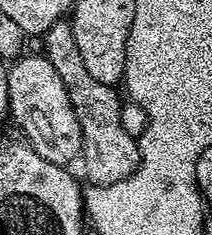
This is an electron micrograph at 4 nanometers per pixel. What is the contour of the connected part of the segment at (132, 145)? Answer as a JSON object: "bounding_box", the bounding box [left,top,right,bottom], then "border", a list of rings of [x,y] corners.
{"bounding_box":[41,18,139,187],"border":[[[61,18],[41,37],[42,54],[47,56],[49,65],[57,69],[57,77],[65,84],[65,93],[69,93],[69,101],[73,105],[73,113],[77,113],[77,121],[81,125],[81,164],[86,181],[93,187],[117,185],[117,181],[125,181],[139,167],[139,145],[136,136],[125,133],[121,125],[121,109],[123,103],[118,90],[109,84],[97,81],[85,69],[80,50],[74,41],[73,29],[66,18]]]}

